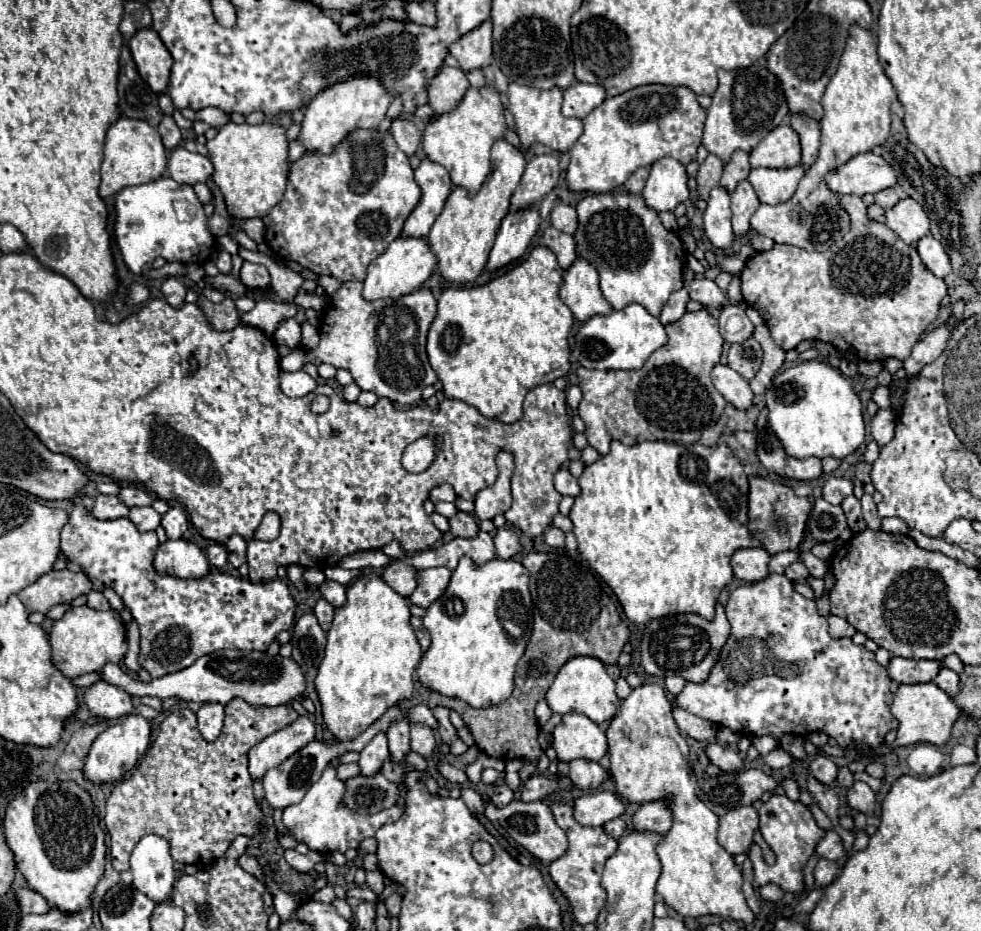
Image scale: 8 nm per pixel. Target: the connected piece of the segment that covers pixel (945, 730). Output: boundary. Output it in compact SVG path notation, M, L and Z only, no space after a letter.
M921 683L921 685L901 685L897 693L893 695L893 705L891 713L897 717L899 727L897 727L897 739L890 746L881 745L872 751L871 756L882 756L900 746L915 745L919 741L931 743L931 745L945 745L947 739L951 737L953 723L959 719L959 707L955 701L939 689L935 683Z

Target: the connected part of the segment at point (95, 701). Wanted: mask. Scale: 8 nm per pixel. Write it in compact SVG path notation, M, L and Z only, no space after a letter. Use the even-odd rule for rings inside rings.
M97 681L95 685L85 689L83 701L87 703L89 711L93 717L101 719L119 719L123 715L129 715L133 709L131 695L127 691L107 683L107 681Z

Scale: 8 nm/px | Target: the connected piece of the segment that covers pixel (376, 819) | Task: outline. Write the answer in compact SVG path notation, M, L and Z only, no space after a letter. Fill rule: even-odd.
M327 767L321 779L311 785L311 789L307 791L301 803L283 809L283 825L289 831L289 835L297 841L303 841L309 849L319 853L325 851L345 853L351 847L359 847L363 839L373 837L381 825L397 821L403 813L403 807L391 807L375 815L359 815L343 807L343 793L345 793L345 783L335 777L335 767Z

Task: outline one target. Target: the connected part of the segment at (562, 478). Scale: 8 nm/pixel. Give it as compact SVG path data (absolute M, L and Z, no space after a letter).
M561 469L557 475L555 475L555 489L561 493L561 495L571 495L571 497L577 497L581 493L581 487L577 483L577 479L567 471L567 469Z

